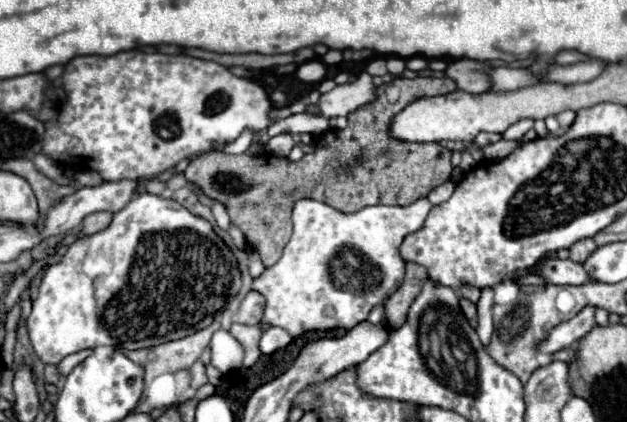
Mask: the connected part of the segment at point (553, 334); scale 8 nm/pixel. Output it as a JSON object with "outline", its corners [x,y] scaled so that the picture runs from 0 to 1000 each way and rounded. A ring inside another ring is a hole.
{"outline":[[[933,727],[917,751],[911,751],[907,761],[885,770],[876,784],[876,794],[856,818],[856,832],[860,836],[885,836],[885,832],[911,822],[933,789],[939,789],[939,780],[946,780],[946,770],[949,770],[946,742],[949,742],[949,727]]]}

